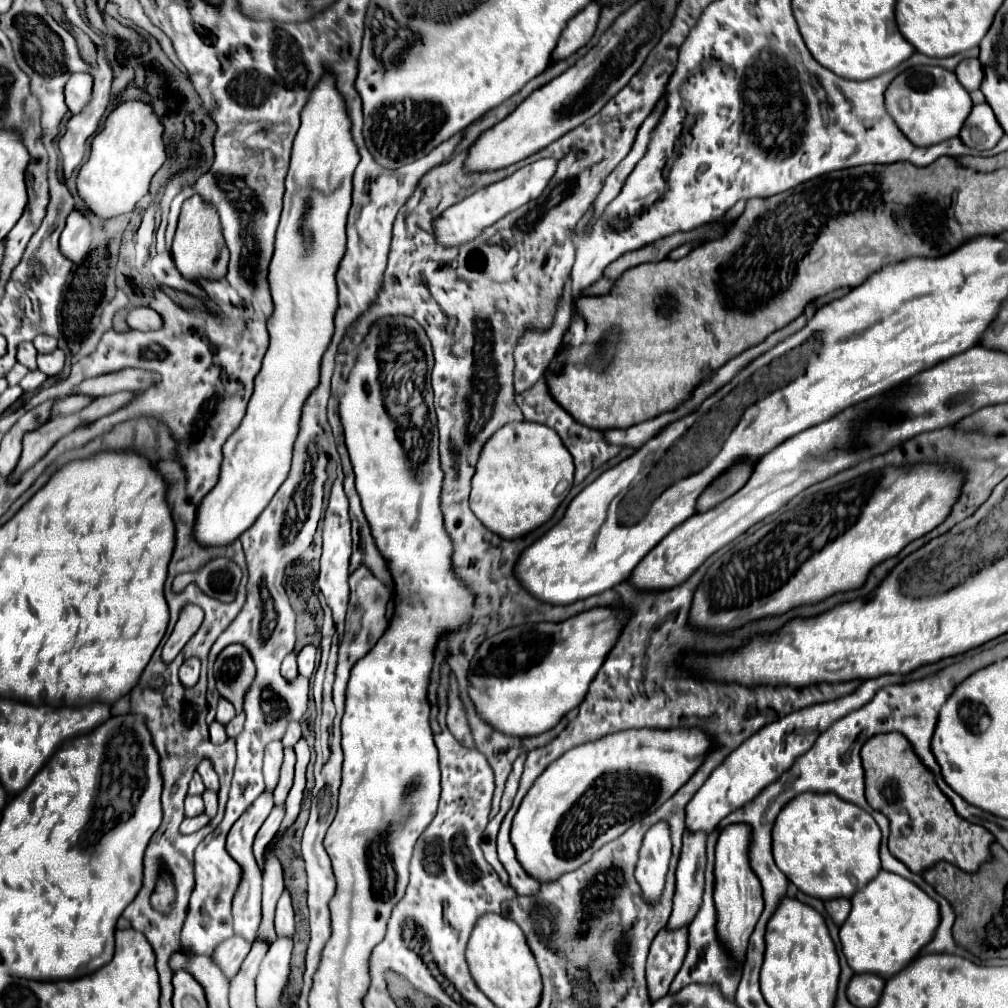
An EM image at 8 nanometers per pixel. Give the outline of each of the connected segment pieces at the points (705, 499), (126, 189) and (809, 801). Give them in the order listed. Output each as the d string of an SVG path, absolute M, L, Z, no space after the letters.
M736 463L726 473L722 473L698 499L698 513L714 509L718 503L734 495L738 489L744 487L744 483L750 479L754 471L754 465L750 463Z
M124 101L108 115L104 129L92 141L90 159L82 165L76 179L78 195L92 213L108 219L134 209L134 205L148 193L152 177L166 161L162 133L164 125L152 103Z
M800 793L796 795L776 817L772 827L772 855L778 869L806 895L822 901L836 897L852 897L856 889L862 889L880 871L880 829L876 821L854 803L840 799L834 793Z

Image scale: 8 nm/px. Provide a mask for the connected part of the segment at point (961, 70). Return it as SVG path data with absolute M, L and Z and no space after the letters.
M964 59L958 63L958 67L954 69L960 85L966 91L974 91L980 89L980 81L982 81L982 67L978 59Z

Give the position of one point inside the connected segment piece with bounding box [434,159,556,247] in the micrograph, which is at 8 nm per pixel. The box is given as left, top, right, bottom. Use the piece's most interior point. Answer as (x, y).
(463, 221)

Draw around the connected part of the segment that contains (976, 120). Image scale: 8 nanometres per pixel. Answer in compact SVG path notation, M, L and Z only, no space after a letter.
M988 103L974 105L960 131L960 139L964 141L964 145L978 149L978 151L992 149L1002 139L1002 135L1004 131L1000 123L996 121Z

